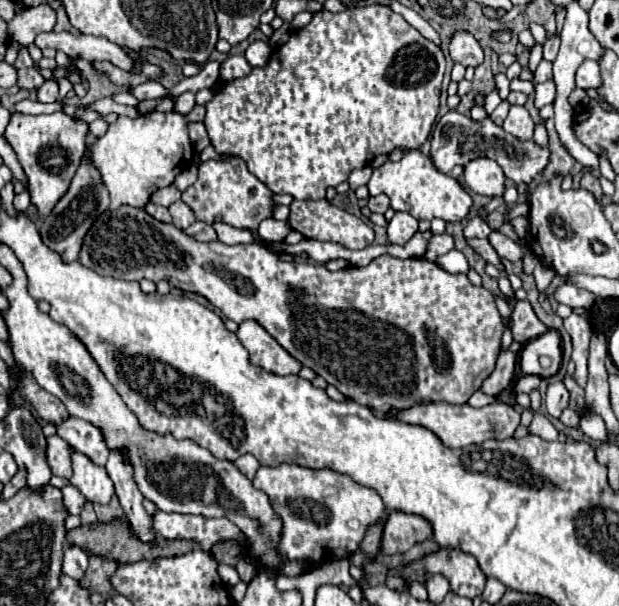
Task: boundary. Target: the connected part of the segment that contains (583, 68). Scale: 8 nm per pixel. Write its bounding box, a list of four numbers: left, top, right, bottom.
[576,60,602,88]

